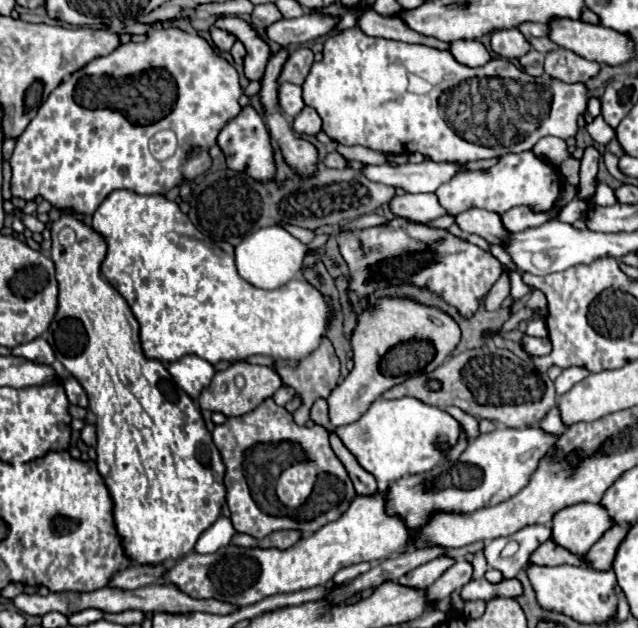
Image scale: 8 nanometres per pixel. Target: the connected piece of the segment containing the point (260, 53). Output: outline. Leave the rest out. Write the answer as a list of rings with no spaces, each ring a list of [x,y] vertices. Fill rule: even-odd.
[[[218,17],[216,27],[230,31],[236,35],[236,39],[240,39],[246,47],[246,59],[244,59],[244,75],[250,81],[260,81],[264,75],[264,67],[266,61],[270,57],[270,49],[266,45],[266,41],[262,37],[258,37],[250,25],[246,21],[242,21],[240,17]]]

